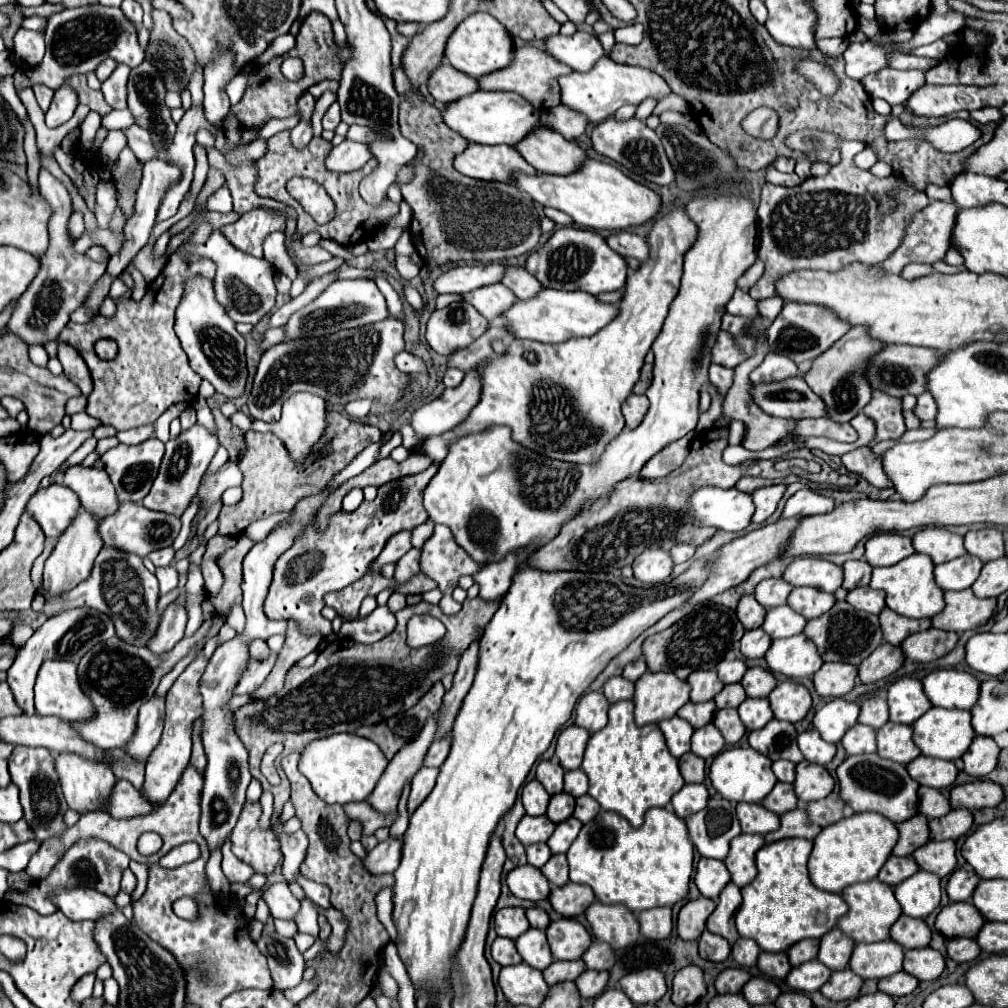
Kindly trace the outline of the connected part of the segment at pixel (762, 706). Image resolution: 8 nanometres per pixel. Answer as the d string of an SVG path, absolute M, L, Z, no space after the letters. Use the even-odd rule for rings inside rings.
M746 698L740 704L738 714L740 714L744 726L748 728L748 732L766 726L774 718L774 714L770 710L770 702L766 698Z

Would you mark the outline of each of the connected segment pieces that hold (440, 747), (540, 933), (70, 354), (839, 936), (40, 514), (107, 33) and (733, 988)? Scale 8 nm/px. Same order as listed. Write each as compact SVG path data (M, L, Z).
M450 734L448 738L444 738L444 742L434 742L424 758L424 766L430 766L430 768L438 768L442 766L442 762L446 760L448 756L448 750L450 750Z
M530 928L520 938L516 938L516 948L518 948L522 960L536 970L546 970L554 962L544 930Z
M58 340L58 360L64 366L64 374L68 374L72 378L72 382L78 384L78 388L84 394L90 394L92 392L92 378L90 378L88 366L80 358L80 354L76 354L76 350L72 346L66 346L64 342L60 344L60 340Z
M834 928L822 936L818 960L826 964L830 970L842 970L850 962L854 944L856 942L852 942L850 936L846 936L840 928Z
M50 484L48 488L40 488L28 500L26 512L48 538L58 538L74 518L80 508L80 500L72 490L62 484Z
M102 4L62 10L48 18L46 56L40 62L40 66L34 70L28 70L28 72L14 74L16 90L20 90L24 86L34 86L34 84L44 84L44 86L56 90L62 86L62 82L68 76L94 72L96 66L106 58L124 62L130 68L136 68L144 60L144 50L138 46L138 40L136 40L136 28L124 18L122 10L108 8Z
M726 968L718 974L716 978L716 990L718 994L740 994L742 986L750 980L752 976L744 968Z

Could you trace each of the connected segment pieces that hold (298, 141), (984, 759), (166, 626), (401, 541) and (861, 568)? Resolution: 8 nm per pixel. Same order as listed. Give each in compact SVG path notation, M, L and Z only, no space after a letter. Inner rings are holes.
M300 120L300 124L296 124L296 128L290 130L290 138L296 148L302 148L304 144L308 144L312 138L312 122Z
M976 736L968 752L962 756L964 772L974 778L982 778L990 774L998 764L998 754L1000 754L1000 748L992 738Z
M172 602L164 612L158 630L148 640L148 650L156 656L170 652L176 646L176 642L182 640L184 628L186 628L186 610L180 604Z
M402 530L402 532L394 534L394 536L386 542L386 546L384 546L384 550L380 552L378 560L374 562L376 570L380 570L386 562L398 562L398 560L412 548L411 538L412 532L410 532L410 530Z
M848 560L844 566L844 584L842 588L854 590L858 586L868 586L872 576L872 566L866 560Z

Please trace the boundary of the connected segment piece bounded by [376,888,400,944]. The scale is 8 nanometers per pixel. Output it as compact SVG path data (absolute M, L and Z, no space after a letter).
M390 888L380 890L380 894L376 896L376 906L378 906L378 918L380 918L380 922L386 926L390 938L398 944L400 940L398 940L398 932L396 932L396 926L394 926L394 920L392 920L392 910L394 910L392 896L394 896L394 892Z

